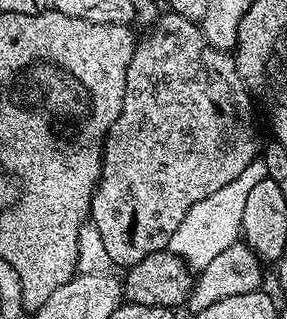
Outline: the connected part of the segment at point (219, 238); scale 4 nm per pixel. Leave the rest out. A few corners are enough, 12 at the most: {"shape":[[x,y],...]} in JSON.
{"shape":[[264,160],[199,199],[168,252],[199,271],[238,244]]}

